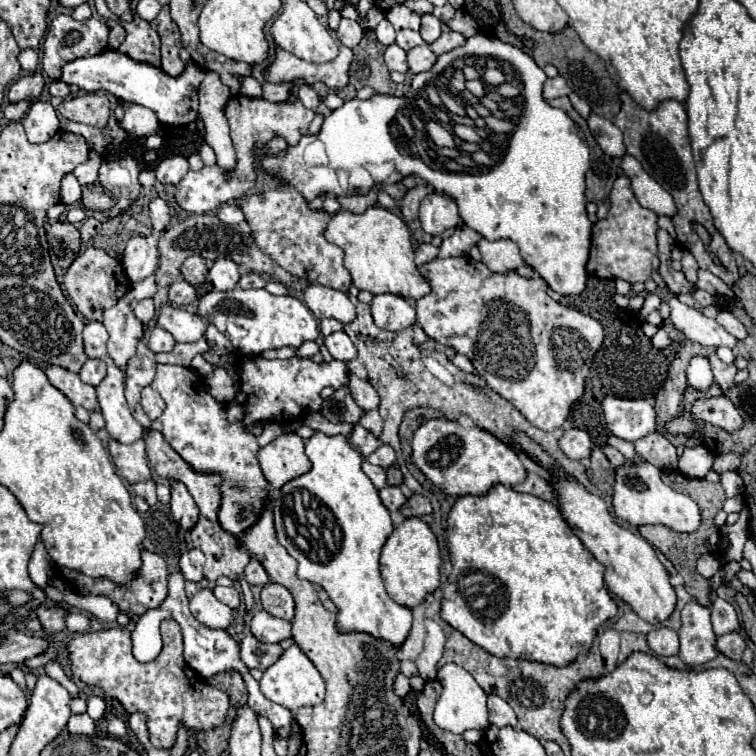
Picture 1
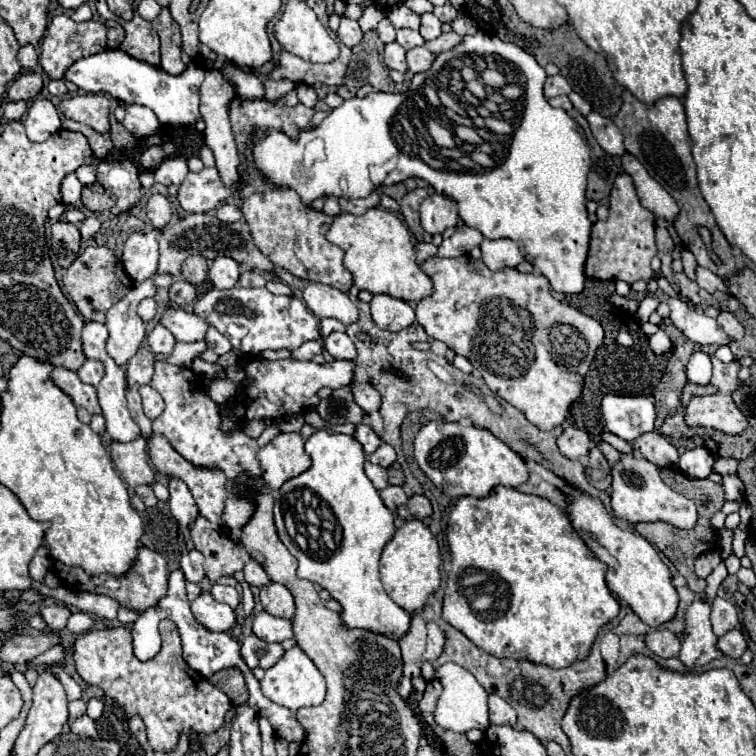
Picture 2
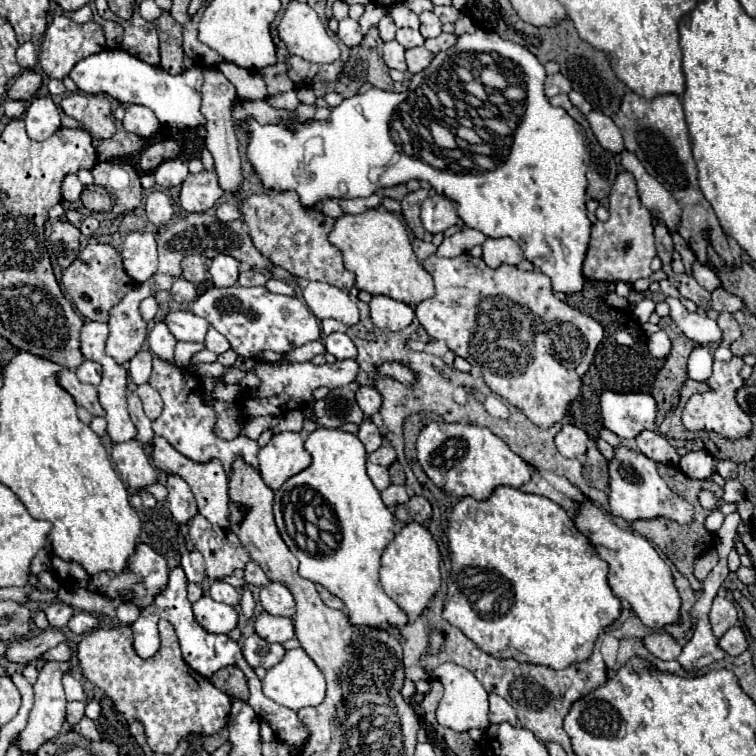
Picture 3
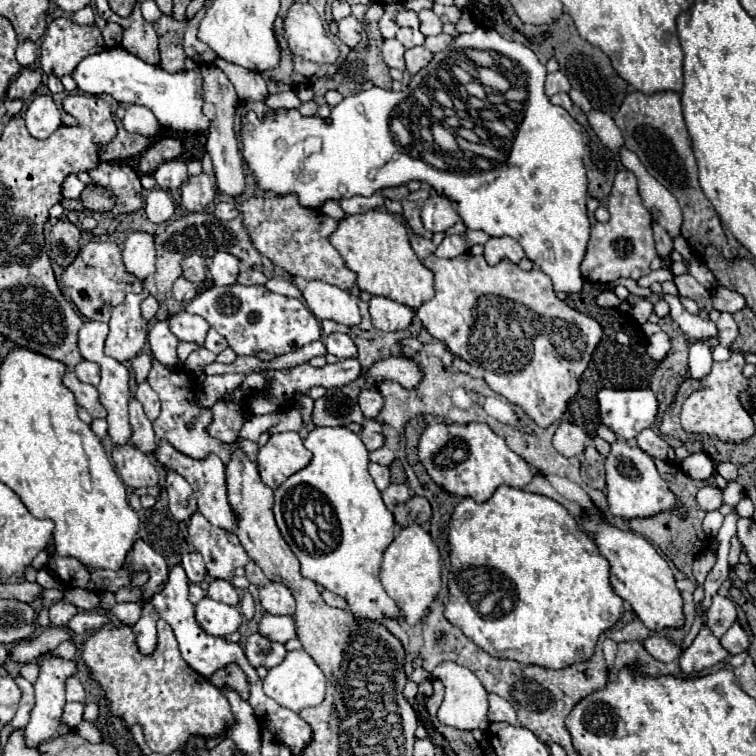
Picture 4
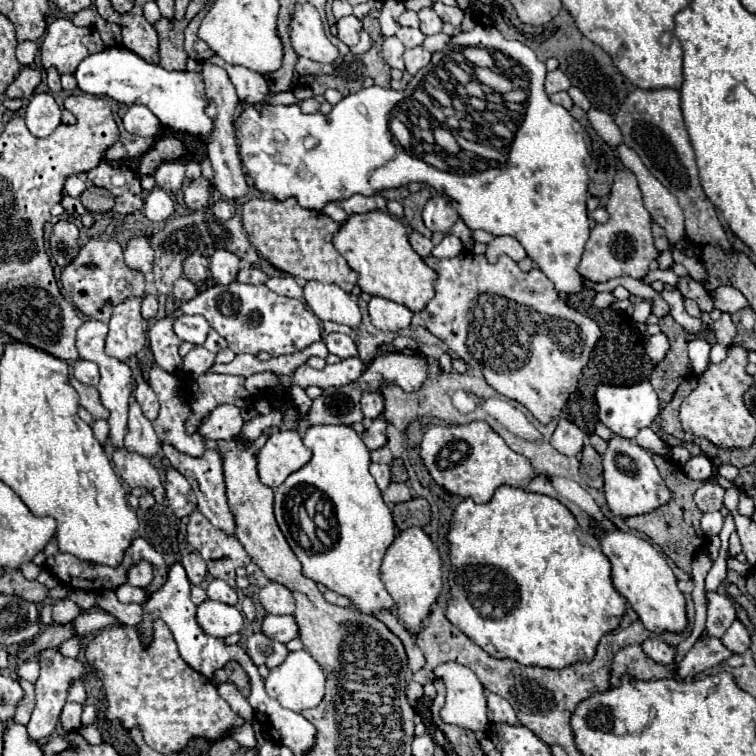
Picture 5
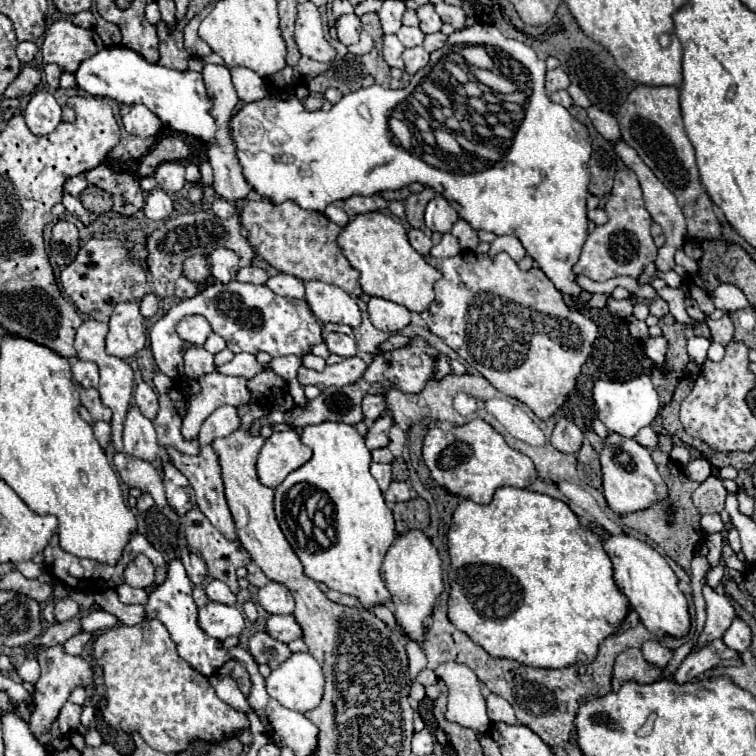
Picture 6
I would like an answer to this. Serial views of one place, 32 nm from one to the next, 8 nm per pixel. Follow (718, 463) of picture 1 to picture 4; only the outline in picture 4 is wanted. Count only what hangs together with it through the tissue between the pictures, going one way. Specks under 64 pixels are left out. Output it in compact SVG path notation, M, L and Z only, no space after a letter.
M720 462L720 464L716 464L716 472L722 478L726 478L726 480L736 480L736 476L738 476L738 468L732 462Z

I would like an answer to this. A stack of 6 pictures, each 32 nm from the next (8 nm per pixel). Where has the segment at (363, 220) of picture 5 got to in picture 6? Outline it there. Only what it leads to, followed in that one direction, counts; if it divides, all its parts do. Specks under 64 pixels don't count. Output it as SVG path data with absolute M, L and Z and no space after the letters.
M386 212L358 214L342 228L336 242L350 266L360 272L360 286L366 294L392 300L412 312L424 312L434 300L434 282L440 272L410 246L406 228L394 216Z

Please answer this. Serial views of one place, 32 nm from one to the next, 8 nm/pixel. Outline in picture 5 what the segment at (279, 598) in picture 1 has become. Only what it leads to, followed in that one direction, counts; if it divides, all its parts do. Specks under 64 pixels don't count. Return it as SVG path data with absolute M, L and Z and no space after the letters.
M268 582L264 588L260 588L258 598L268 614L294 614L294 596L278 582Z

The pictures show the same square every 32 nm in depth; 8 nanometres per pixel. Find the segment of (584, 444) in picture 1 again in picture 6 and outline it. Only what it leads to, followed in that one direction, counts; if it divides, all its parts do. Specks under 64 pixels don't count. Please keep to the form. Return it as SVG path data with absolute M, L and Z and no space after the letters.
M558 418L550 444L564 454L578 454L578 450L582 448L582 442L584 442L584 432L574 422L566 418Z

